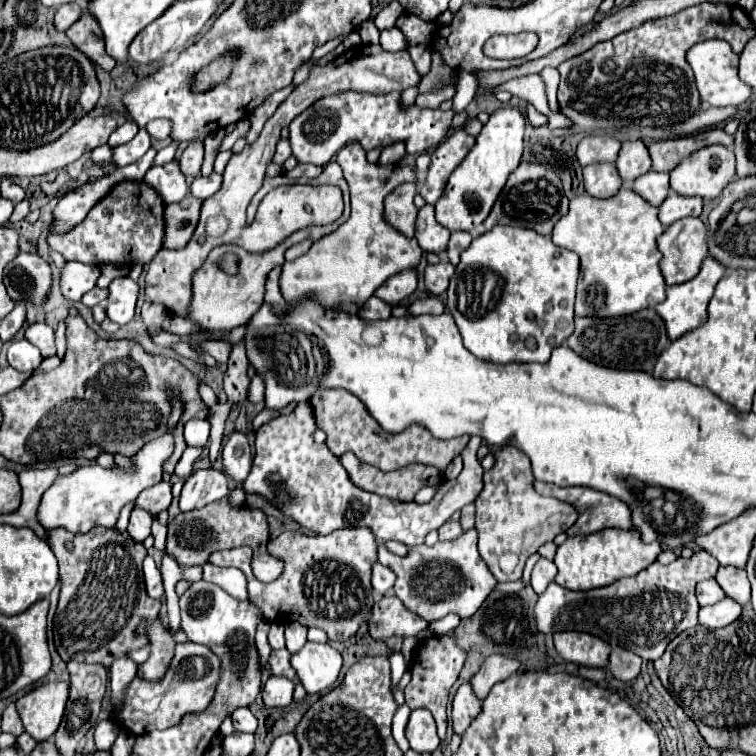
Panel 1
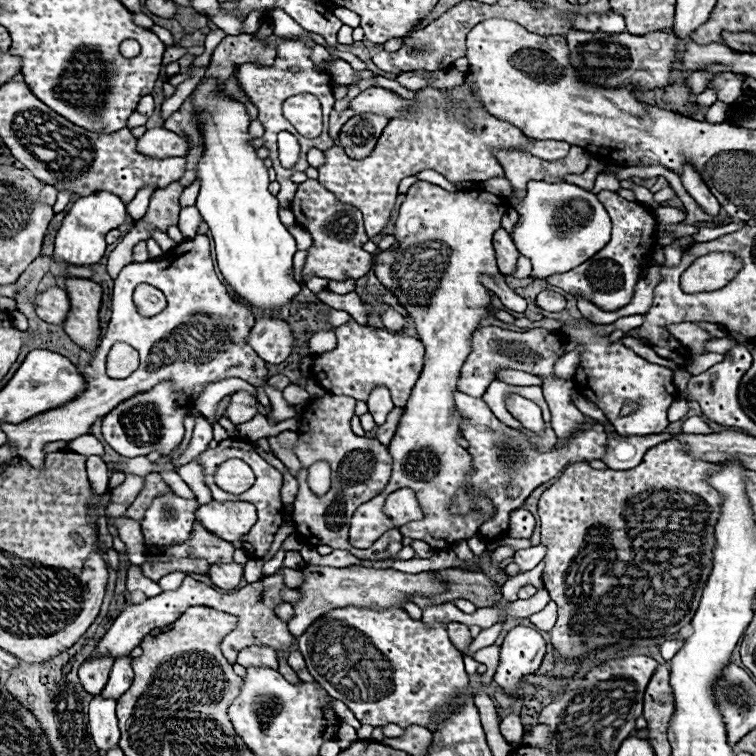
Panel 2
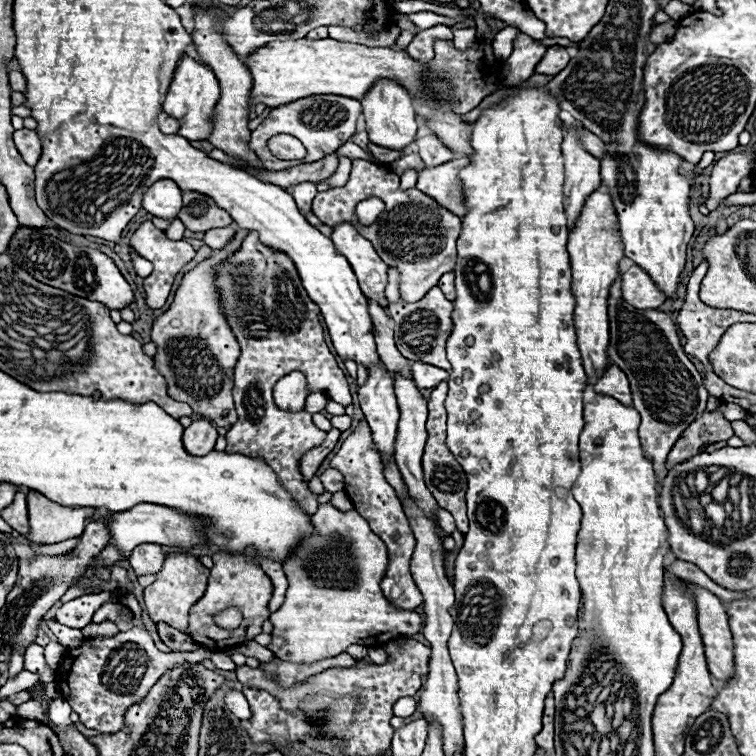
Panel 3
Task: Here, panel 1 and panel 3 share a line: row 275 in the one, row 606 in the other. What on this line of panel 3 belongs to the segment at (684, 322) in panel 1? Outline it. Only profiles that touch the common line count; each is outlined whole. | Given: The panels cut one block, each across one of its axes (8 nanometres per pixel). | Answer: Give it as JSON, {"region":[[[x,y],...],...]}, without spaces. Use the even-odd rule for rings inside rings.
{"region":[[[690,584],[698,606],[698,628],[706,646],[708,670],[718,682],[730,682],[734,676],[734,642],[728,626],[726,606],[704,588]]]}

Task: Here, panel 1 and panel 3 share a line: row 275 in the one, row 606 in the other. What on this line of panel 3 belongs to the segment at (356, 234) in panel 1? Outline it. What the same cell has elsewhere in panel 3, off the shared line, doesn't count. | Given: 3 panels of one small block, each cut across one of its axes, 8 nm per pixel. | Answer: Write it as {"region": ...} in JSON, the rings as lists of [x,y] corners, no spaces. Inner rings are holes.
{"region":[[[322,504],[312,516],[312,526],[314,534],[302,538],[302,542],[282,564],[290,586],[284,604],[270,616],[274,630],[268,650],[286,662],[316,662],[318,658],[332,658],[342,654],[350,644],[358,644],[384,632],[390,632],[392,638],[418,634],[422,628],[422,616],[414,610],[400,610],[392,606],[390,600],[386,600],[382,594],[380,582],[388,568],[388,548],[370,530],[368,522],[356,510],[340,512],[332,504]]]}

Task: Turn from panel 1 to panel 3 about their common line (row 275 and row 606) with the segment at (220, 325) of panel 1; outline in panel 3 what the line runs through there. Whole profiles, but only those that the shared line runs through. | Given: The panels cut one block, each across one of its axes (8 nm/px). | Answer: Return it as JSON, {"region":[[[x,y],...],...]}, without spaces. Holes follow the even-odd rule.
{"region":[[[214,554],[212,556],[214,566],[210,570],[210,578],[208,578],[208,590],[202,596],[202,600],[198,600],[194,604],[194,608],[190,610],[190,632],[198,634],[200,638],[208,638],[210,644],[202,642],[204,646],[208,646],[214,652],[220,652],[228,646],[234,644],[244,644],[254,640],[260,632],[262,632],[262,622],[268,620],[270,612],[268,612],[268,602],[272,598],[272,580],[264,574],[264,570],[260,568],[260,564],[256,564],[250,556],[246,554]],[[226,606],[236,606],[242,610],[244,620],[240,624],[240,628],[228,632],[222,630],[214,624],[212,616],[218,610],[224,610]]]}

